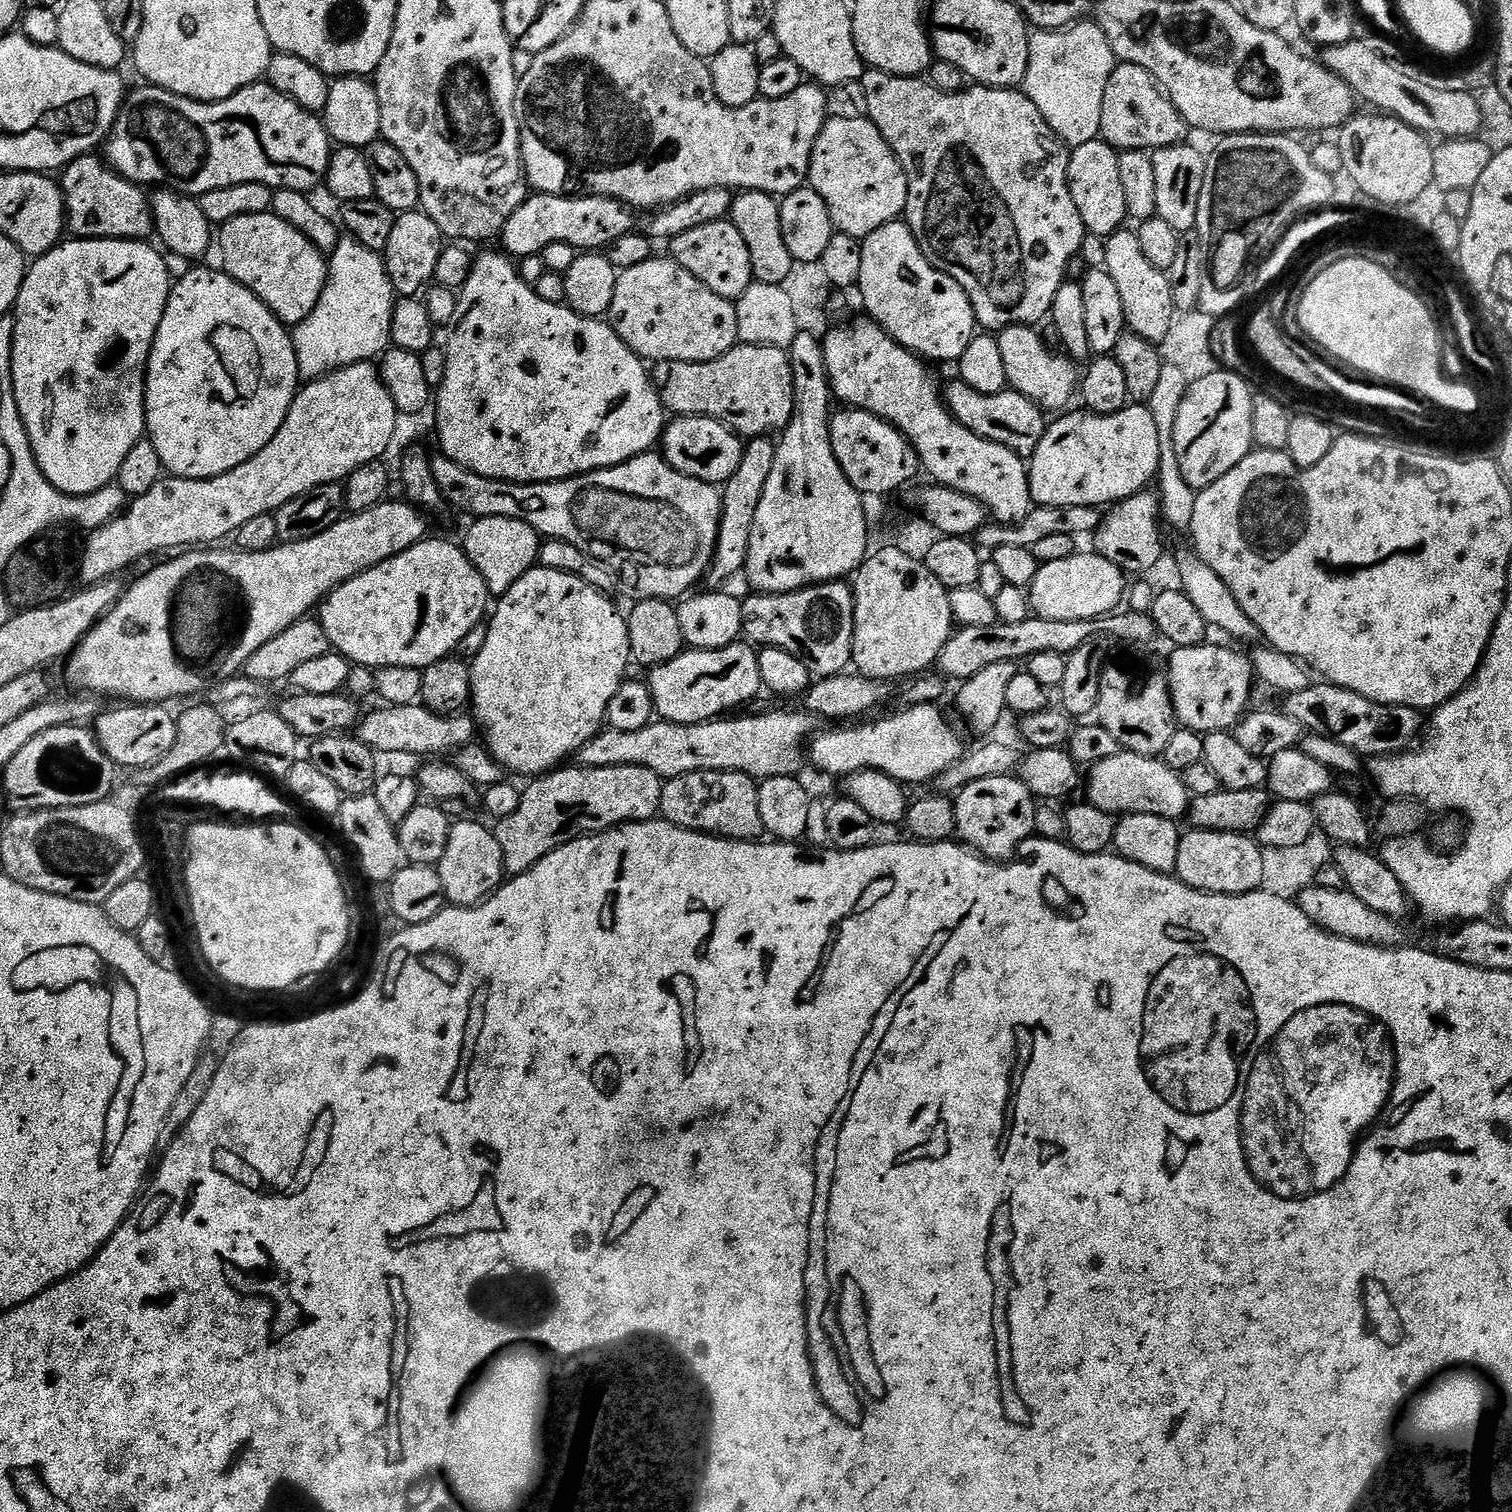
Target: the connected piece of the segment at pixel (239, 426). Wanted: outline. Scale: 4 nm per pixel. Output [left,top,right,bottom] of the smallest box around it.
[144,267,302,480]

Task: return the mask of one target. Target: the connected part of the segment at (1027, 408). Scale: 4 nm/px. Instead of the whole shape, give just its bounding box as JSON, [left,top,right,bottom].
[942,378,1046,458]

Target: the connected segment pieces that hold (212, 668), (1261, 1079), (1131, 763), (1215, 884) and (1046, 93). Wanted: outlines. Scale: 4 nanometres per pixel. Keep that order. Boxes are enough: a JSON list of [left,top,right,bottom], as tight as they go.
[[66,499,429,705],[1236,1000,1396,1204],[1086,750,1190,821],[1175,830,1266,894],[1022,22,1118,148]]

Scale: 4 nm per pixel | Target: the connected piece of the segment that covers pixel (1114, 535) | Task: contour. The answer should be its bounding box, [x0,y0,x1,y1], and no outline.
[1094,490,1164,574]

